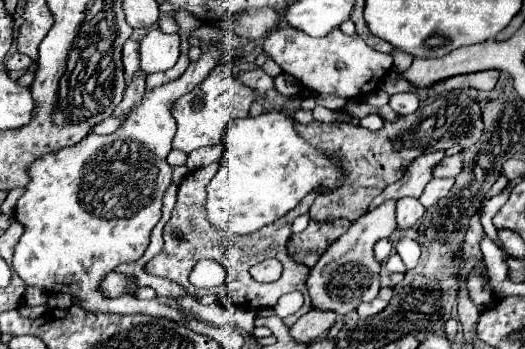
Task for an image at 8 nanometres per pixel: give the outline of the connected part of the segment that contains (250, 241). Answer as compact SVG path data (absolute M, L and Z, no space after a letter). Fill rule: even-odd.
M219 162L215 164L209 164L205 168L199 168L195 172L191 172L183 184L179 186L179 192L177 192L177 204L171 212L171 220L165 224L163 228L163 240L165 240L165 246L163 250L151 258L145 266L145 270L149 274L155 274L155 276L163 276L163 278L169 278L177 284L181 284L189 294L193 296L205 296L209 294L209 290L199 290L195 288L191 282L189 282L189 272L193 270L193 266L199 262L199 260L217 260L225 272L227 272L227 286L229 286L229 298L231 298L231 304L239 310L259 310L259 308L273 308L277 304L277 300L287 294L287 292L293 292L293 290L299 290L303 296L305 296L305 302L303 302L303 308L293 314L293 318L289 318L289 326L293 326L297 322L299 316L303 316L307 310L311 310L311 302L309 302L309 294L307 294L307 286L305 286L305 280L309 276L309 268L295 262L289 254L287 254L287 240L291 236L291 224L297 216L301 214L307 214L309 212L309 206L313 204L313 200L317 198L317 194L313 196L305 196L305 200L293 208L287 216L281 216L277 222L261 228L259 232L253 232L249 236L237 236L237 238L229 238L225 234L221 234L217 228L213 228L207 220L207 212L205 212L205 198L207 198L207 184L211 182L211 178L217 174L219 170ZM265 258L277 258L281 264L283 264L283 276L277 280L277 282L269 282L269 284L259 284L251 278L249 274L249 268L263 262Z

